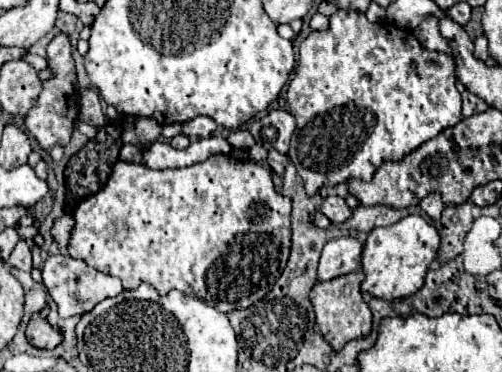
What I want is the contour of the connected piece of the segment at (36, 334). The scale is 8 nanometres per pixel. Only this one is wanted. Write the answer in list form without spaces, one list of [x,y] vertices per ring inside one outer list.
[[[33,314],[29,326],[27,326],[27,340],[37,346],[37,348],[55,348],[61,344],[63,334],[59,330],[55,330],[47,318],[43,318],[41,314]]]

